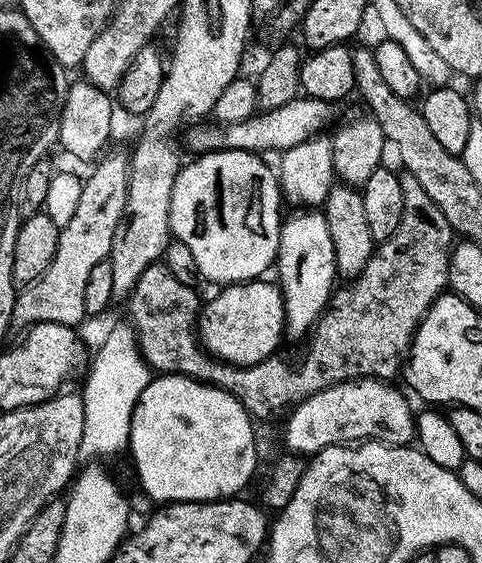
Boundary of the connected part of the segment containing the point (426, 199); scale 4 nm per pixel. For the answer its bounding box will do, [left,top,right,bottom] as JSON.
[127,171,455,422]

